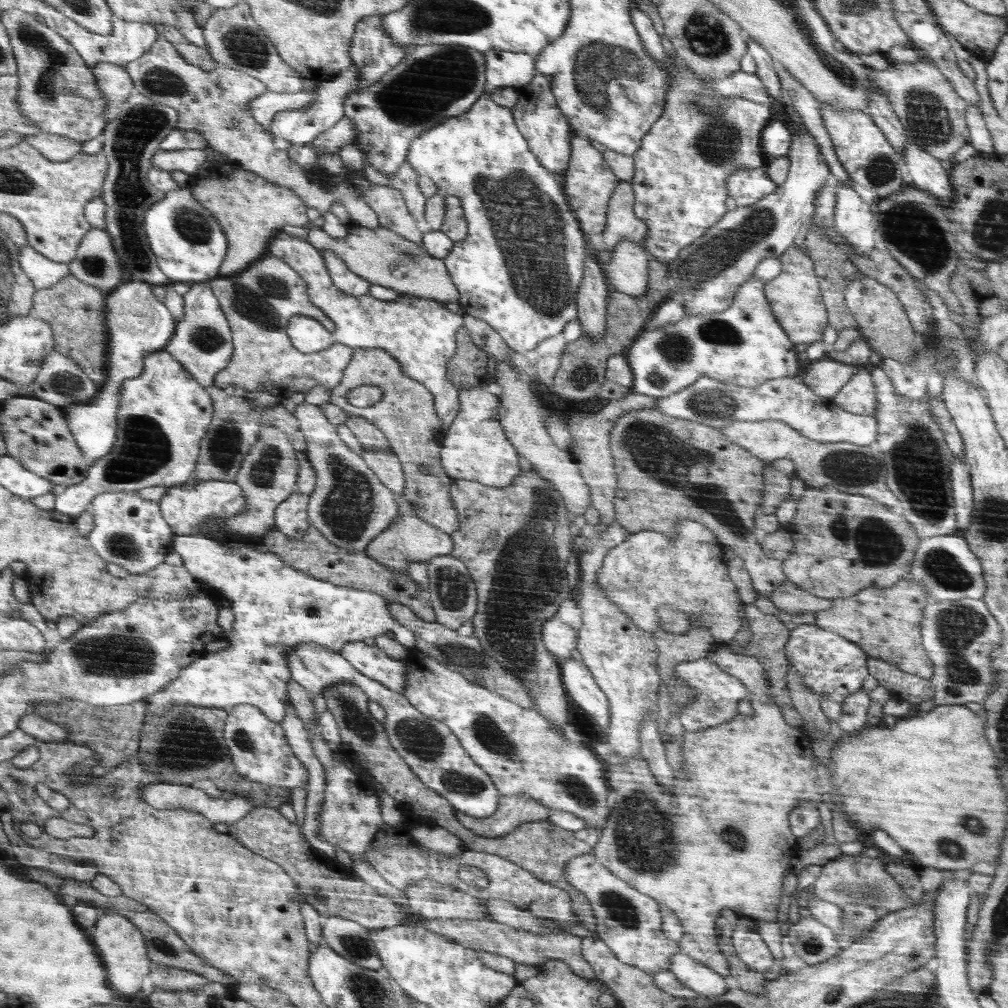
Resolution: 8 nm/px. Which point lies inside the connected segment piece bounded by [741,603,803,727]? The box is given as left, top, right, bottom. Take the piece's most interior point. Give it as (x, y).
(769, 637)

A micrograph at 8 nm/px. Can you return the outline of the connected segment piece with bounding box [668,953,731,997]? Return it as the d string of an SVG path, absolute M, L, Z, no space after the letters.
M677 953L671 958L668 970L672 971L680 982L702 996L720 996L727 992L731 984L729 979L683 953Z

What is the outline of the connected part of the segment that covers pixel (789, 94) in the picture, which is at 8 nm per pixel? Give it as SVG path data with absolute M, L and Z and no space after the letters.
M777 66L777 75L781 87L786 94L786 107L791 106L793 112L801 118L805 129L813 136L818 145L821 160L830 169L833 182L851 182L849 172L842 166L835 153L835 146L822 120L822 113L819 102L813 94L804 88L800 81L792 76L782 66Z

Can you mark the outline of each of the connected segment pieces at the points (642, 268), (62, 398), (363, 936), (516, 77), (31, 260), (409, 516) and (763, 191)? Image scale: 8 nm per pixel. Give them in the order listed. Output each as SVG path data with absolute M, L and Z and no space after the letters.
M627 239L616 245L611 259L604 263L608 284L612 284L614 290L632 297L647 293L648 267L642 243Z
M54 351L33 384L35 397L66 409L94 401L101 388L73 358Z
M327 917L322 938L334 952L361 968L382 969L383 961L376 954L370 930L359 921L347 917Z
M493 50L485 54L487 58L486 68L486 90L485 94L490 95L496 88L520 87L529 84L537 72L535 68L535 57L527 53L506 52L504 50Z
M32 245L23 247L21 261L24 272L32 277L39 290L55 287L62 279L73 274L71 263L52 260Z
M410 503L400 507L399 518L395 523L376 536L366 548L364 553L376 562L383 564L388 570L403 572L409 568L411 562L427 562L436 555L448 555L452 552L454 543L446 532L434 528L414 513L414 507Z
M766 165L760 168L740 168L733 172L727 180L727 190L737 206L748 206L758 203L770 192L776 191L776 181L766 176Z

